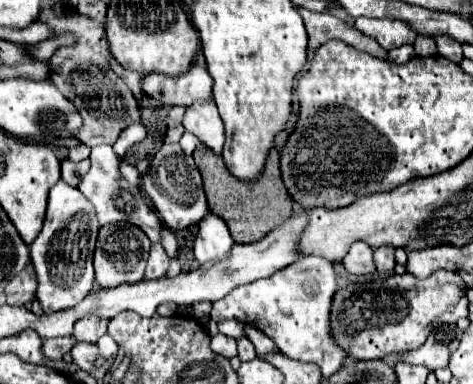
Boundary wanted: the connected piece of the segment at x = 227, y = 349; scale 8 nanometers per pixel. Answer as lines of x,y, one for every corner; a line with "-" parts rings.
217,333
213,339
211,339
211,349
217,353
217,355
223,355
225,359
231,359
237,355
237,341
231,339
231,337
225,337
221,333

